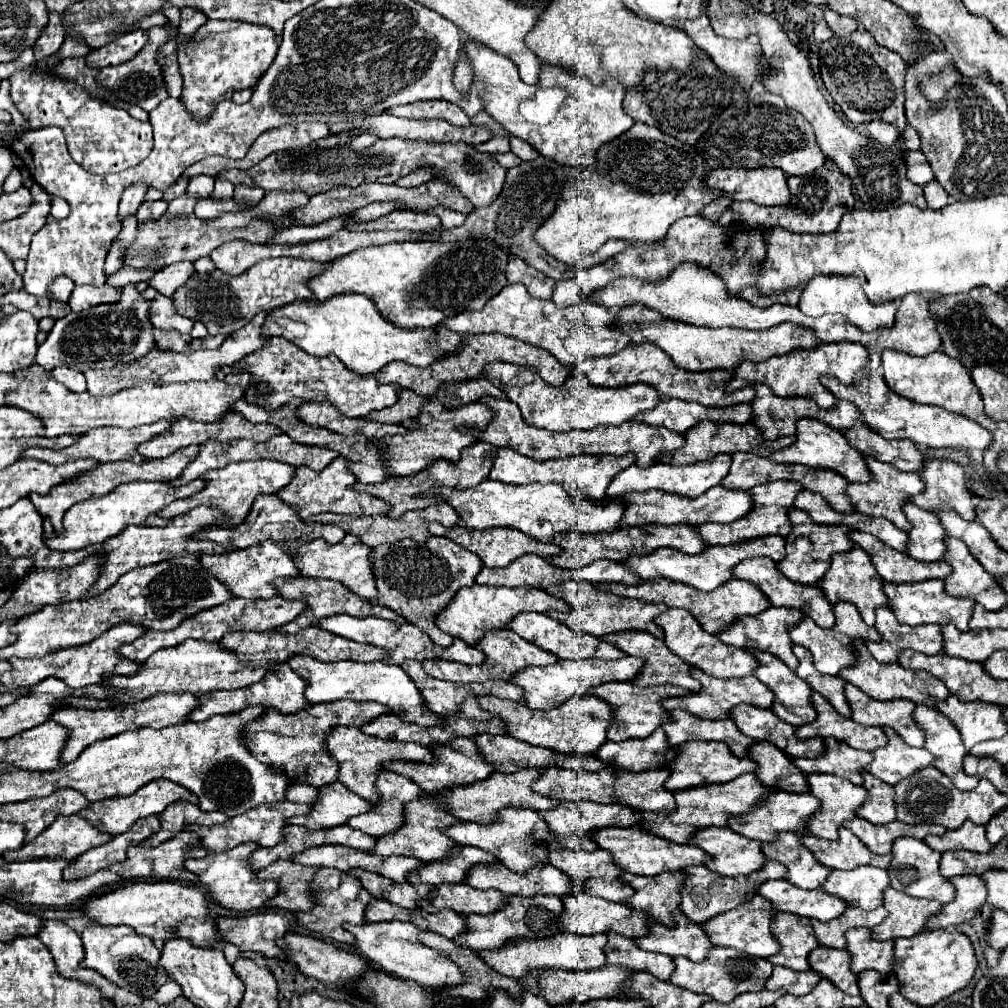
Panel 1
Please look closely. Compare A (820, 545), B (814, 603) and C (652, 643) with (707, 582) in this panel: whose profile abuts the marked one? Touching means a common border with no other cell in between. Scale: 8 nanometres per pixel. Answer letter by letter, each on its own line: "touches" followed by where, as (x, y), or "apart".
A: touches (785, 550)
B: touches (750, 558)
C: apart

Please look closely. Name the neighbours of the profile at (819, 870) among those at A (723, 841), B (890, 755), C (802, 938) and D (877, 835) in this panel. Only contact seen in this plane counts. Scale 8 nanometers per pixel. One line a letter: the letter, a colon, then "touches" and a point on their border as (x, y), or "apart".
A: touches (763, 852)
B: apart
C: apart
D: apart

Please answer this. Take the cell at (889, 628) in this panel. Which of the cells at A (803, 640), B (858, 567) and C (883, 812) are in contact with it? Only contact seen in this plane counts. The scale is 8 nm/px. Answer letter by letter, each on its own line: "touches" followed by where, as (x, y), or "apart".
A: touches (878, 633)
B: touches (875, 613)
C: apart

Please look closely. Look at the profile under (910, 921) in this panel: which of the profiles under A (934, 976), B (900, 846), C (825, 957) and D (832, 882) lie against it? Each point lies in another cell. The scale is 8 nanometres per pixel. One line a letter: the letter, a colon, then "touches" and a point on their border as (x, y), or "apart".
A: touches (911, 935)
B: touches (915, 897)
C: apart
D: touches (883, 895)

